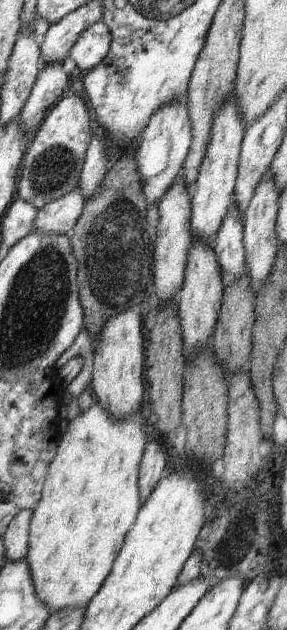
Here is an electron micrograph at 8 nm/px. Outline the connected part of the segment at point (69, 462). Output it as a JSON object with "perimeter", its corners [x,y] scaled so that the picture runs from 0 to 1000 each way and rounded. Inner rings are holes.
{"perimeter":[[[331,637],[307,652],[272,657],[223,675],[199,724],[160,740],[150,778],[101,830],[98,878],[87,887],[125,944],[178,973],[230,965],[300,967],[383,913],[439,848],[495,805],[477,767],[488,733],[512,705],[498,670],[488,654],[408,667]]]}

